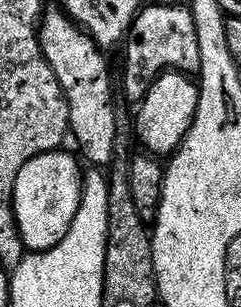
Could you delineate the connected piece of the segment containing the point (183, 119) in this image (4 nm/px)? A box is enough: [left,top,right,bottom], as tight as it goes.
[132,71,198,158]

